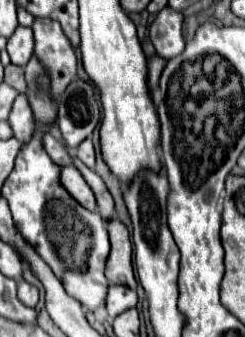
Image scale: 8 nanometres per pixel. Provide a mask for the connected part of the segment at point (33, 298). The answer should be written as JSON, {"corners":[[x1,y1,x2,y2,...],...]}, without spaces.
{"corners":[[23,280,23,282,19,282,17,292,19,292,19,300,21,300,25,306,35,308,35,304,37,304,37,300,39,300,39,290,37,290,35,286,31,286,29,282]]}

